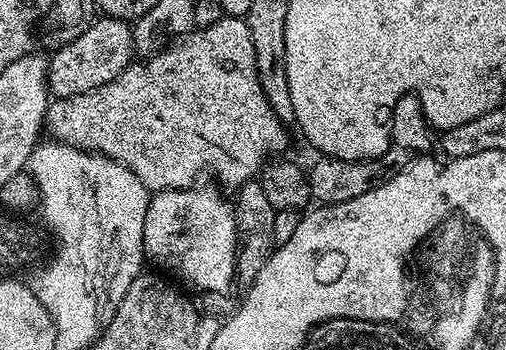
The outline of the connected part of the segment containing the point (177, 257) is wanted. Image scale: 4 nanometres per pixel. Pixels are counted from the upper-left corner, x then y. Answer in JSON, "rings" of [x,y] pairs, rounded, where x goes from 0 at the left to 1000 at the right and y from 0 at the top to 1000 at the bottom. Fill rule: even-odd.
{"rings":[[[334,537],[328,549],[306,549],[294,563],[285,623],[285,680],[281,714],[312,754],[322,754],[336,777],[346,777],[360,800],[370,800],[399,834],[439,834],[462,800],[462,731],[470,720],[470,631],[466,594],[429,549],[433,540]]]}

